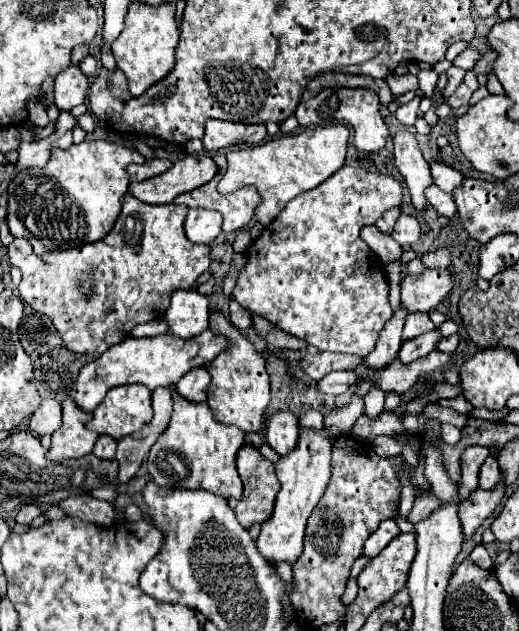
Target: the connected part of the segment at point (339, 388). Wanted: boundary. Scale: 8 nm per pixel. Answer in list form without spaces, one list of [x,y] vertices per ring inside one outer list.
[[[343,370],[343,372],[331,372],[323,380],[319,380],[319,392],[325,394],[343,394],[347,392],[353,384],[357,382],[353,370]]]

